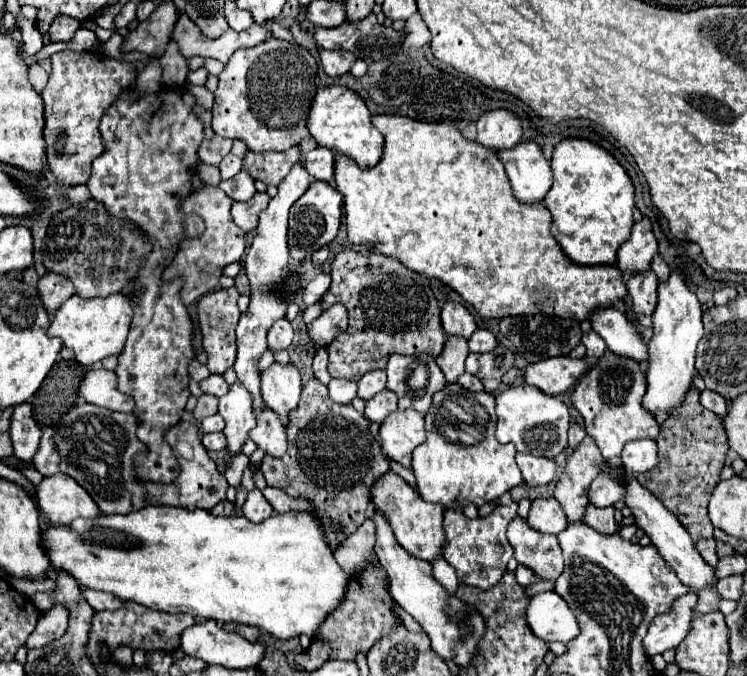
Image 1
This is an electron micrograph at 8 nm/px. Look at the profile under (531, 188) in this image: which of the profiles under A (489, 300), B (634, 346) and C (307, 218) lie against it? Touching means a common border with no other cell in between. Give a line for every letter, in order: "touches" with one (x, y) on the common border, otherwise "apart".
A: touches (511, 186)
B: apart
C: apart

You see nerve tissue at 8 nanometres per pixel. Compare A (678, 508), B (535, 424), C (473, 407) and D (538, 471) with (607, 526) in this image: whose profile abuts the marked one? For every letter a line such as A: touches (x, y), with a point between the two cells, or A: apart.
A: apart
B: apart
C: apart
D: apart

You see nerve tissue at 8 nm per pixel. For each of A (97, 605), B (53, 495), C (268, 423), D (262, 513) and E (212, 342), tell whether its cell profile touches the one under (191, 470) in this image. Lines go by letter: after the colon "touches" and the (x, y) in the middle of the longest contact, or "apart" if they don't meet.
A: apart
B: touches (80, 486)
C: apart
D: apart
E: apart

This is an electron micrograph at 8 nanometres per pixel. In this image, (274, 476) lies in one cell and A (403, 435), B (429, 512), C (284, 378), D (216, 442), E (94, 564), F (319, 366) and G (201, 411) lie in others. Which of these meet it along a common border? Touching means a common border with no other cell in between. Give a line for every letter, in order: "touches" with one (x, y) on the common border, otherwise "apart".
A: touches (382, 451)
B: touches (373, 484)
C: touches (296, 405)
D: apart
E: touches (321, 530)
F: touches (320, 381)
G: apart

